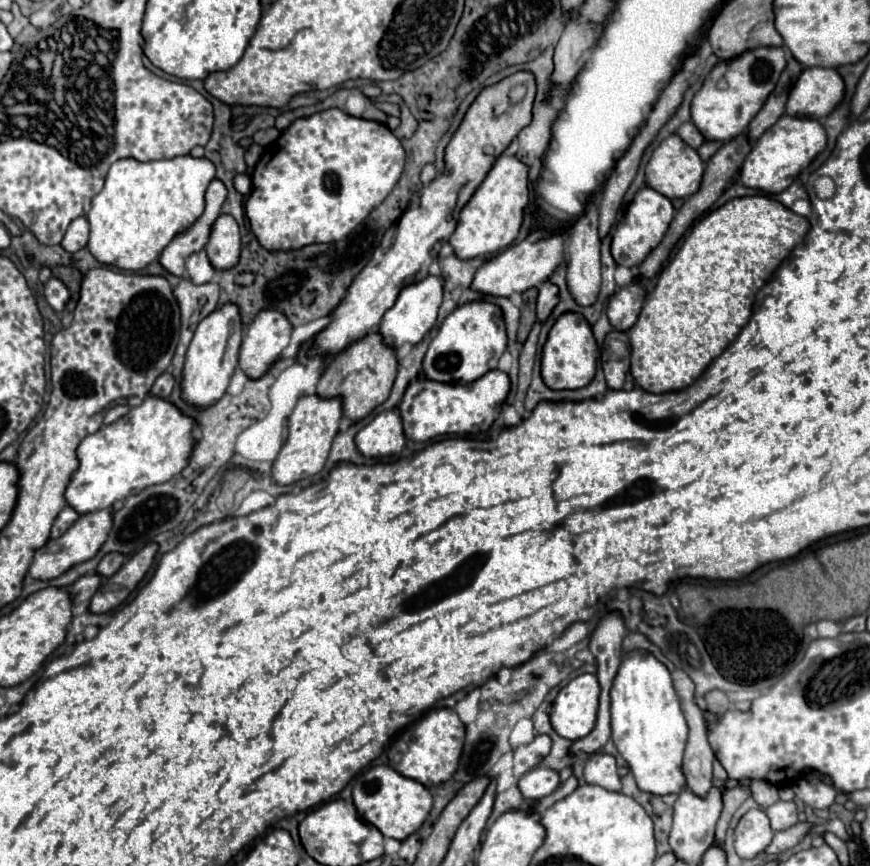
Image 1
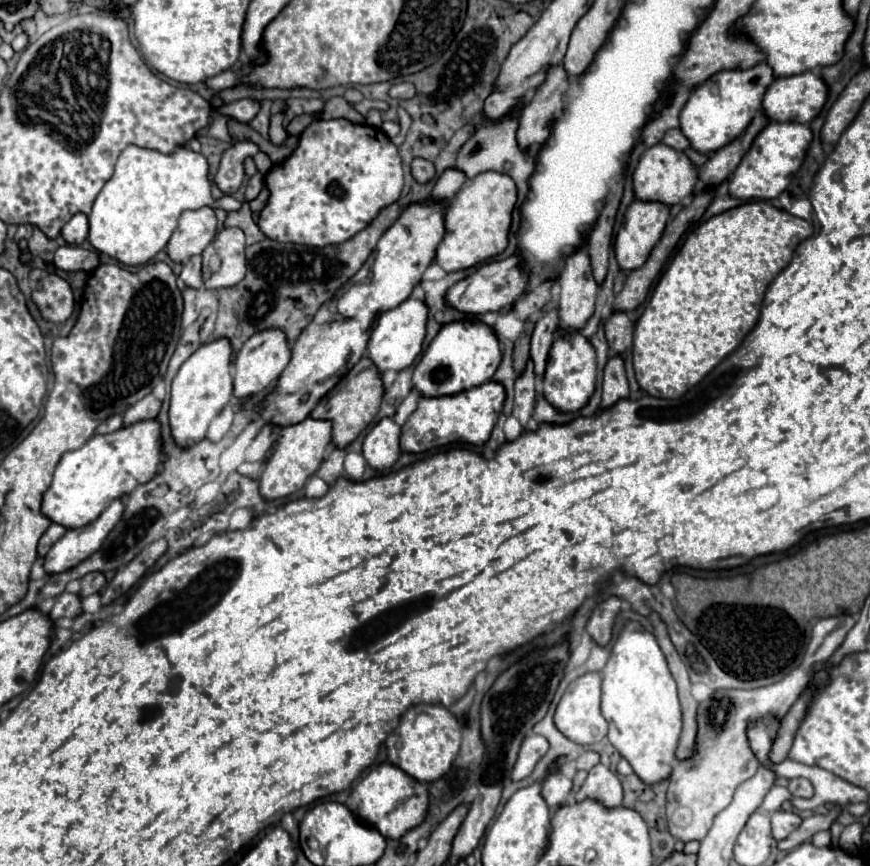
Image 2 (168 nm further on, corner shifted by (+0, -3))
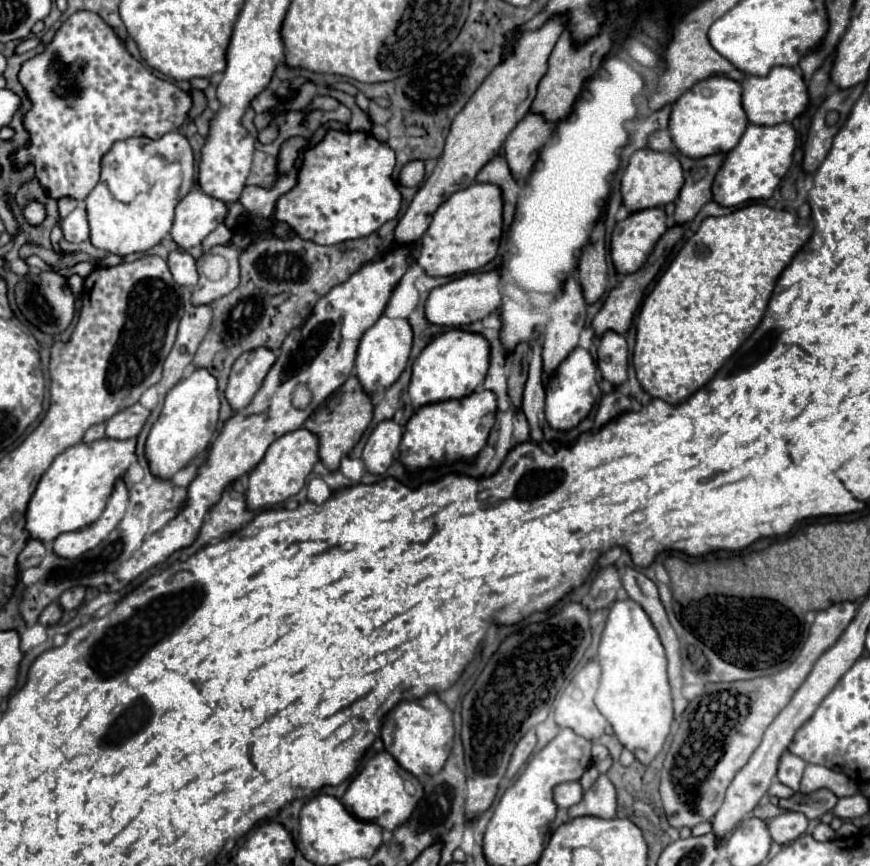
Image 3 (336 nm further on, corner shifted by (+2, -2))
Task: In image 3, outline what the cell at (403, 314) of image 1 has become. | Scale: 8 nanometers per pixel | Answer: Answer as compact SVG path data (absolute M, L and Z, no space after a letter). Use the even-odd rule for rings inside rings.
M381 316L359 340L357 358L355 358L355 376L363 386L363 392L373 396L379 388L389 388L405 370L409 352L411 352L411 326L403 318Z

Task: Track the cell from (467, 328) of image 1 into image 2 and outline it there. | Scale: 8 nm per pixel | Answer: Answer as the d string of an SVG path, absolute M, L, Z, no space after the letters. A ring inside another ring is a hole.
M469 319L451 321L441 327L437 337L423 353L413 373L413 383L421 395L455 395L469 387L491 381L501 363L501 343L495 331L485 323L473 323Z

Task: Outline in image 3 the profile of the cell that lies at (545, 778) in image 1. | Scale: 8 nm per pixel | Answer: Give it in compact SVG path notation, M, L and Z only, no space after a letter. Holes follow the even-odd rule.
M565 782L555 788L555 802L559 808L571 808L583 800L583 788L579 782Z

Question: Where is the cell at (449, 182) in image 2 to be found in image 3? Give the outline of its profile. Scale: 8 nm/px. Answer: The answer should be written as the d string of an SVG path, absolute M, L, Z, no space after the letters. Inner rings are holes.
M553 16L539 30L523 32L513 46L513 54L503 64L499 64L485 78L483 86L479 86L479 90L471 96L471 102L467 102L467 106L459 112L459 118L455 118L455 122L451 124L443 156L437 160L433 174L417 190L407 212L399 220L393 232L395 246L417 244L429 228L431 216L437 210L437 206L443 204L451 196L451 192L465 190L467 186L471 186L475 182L477 172L501 152L509 132L529 112L529 106L535 98L535 86L539 84L539 78L543 78L543 74L547 72L547 58L557 38L565 30L565 20L565 16Z

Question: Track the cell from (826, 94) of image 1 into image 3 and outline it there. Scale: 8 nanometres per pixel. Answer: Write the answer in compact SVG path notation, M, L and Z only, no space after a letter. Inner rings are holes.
M775 66L767 76L745 76L743 80L743 110L747 114L747 120L751 124L781 124L795 120L809 104L807 86L803 82L803 76L795 68L787 66Z

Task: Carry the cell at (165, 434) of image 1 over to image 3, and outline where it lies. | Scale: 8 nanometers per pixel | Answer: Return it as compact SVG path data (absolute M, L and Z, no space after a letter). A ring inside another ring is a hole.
M103 438L91 444L79 442L67 448L51 462L27 504L25 530L29 532L29 538L47 544L53 542L59 534L75 532L95 522L95 518L103 514L103 506L107 504L115 478L123 478L129 464L135 460L135 438L127 442Z

